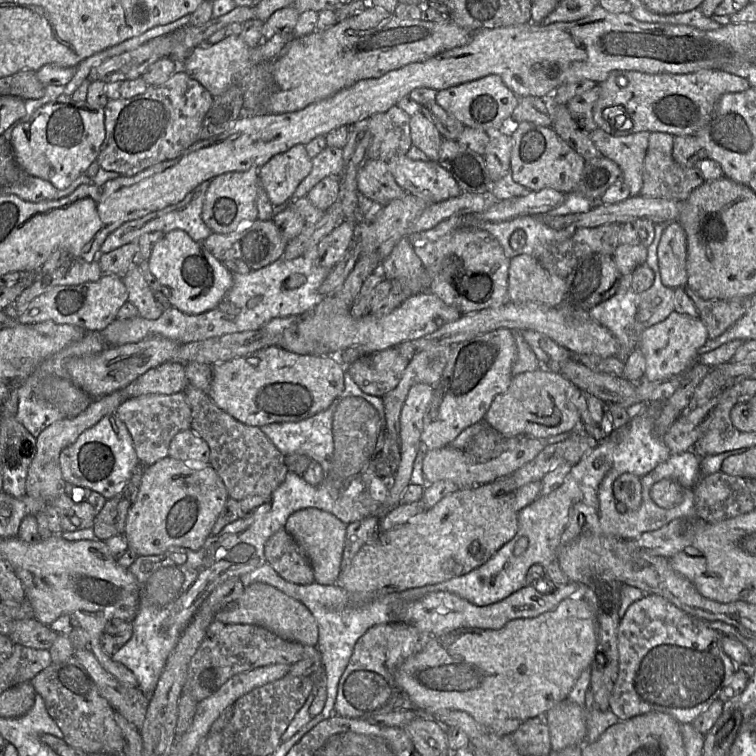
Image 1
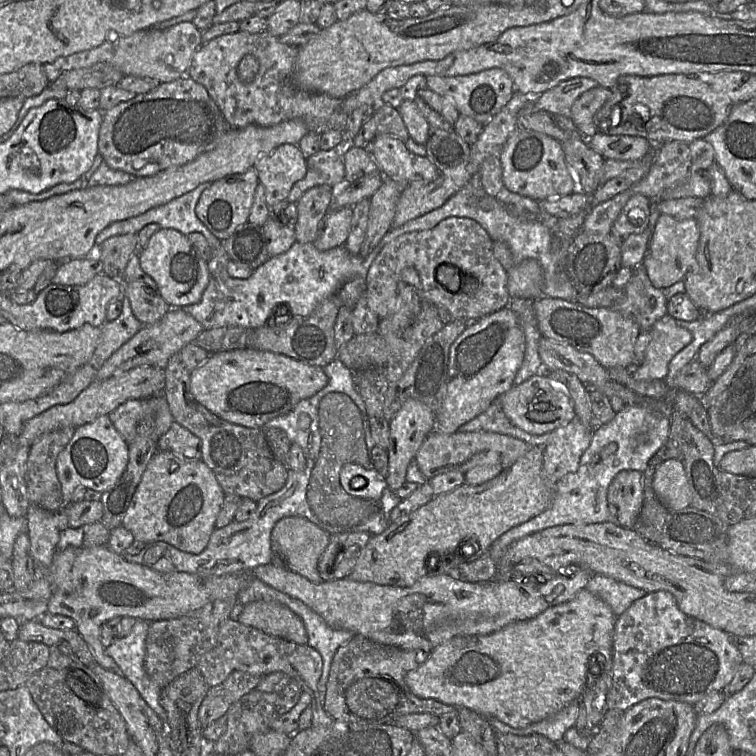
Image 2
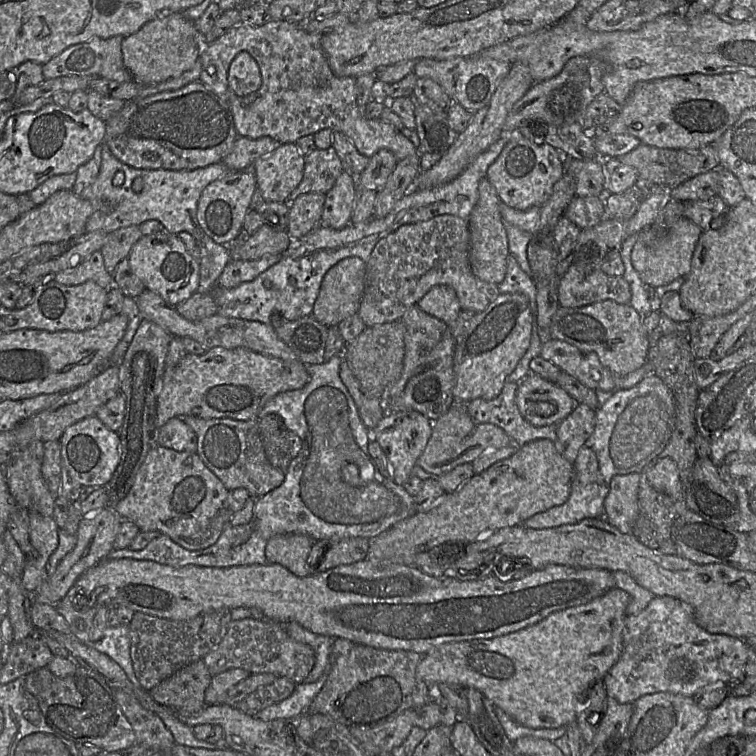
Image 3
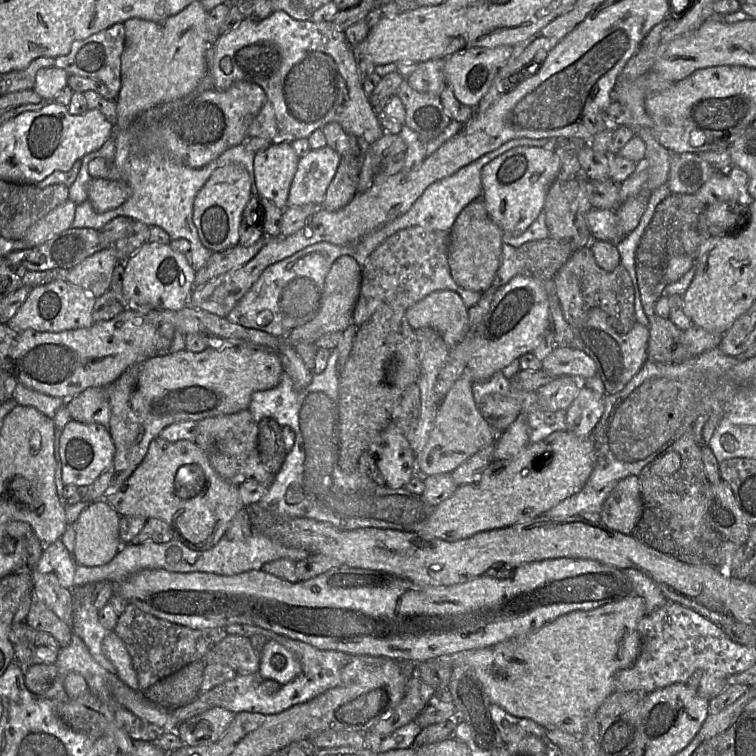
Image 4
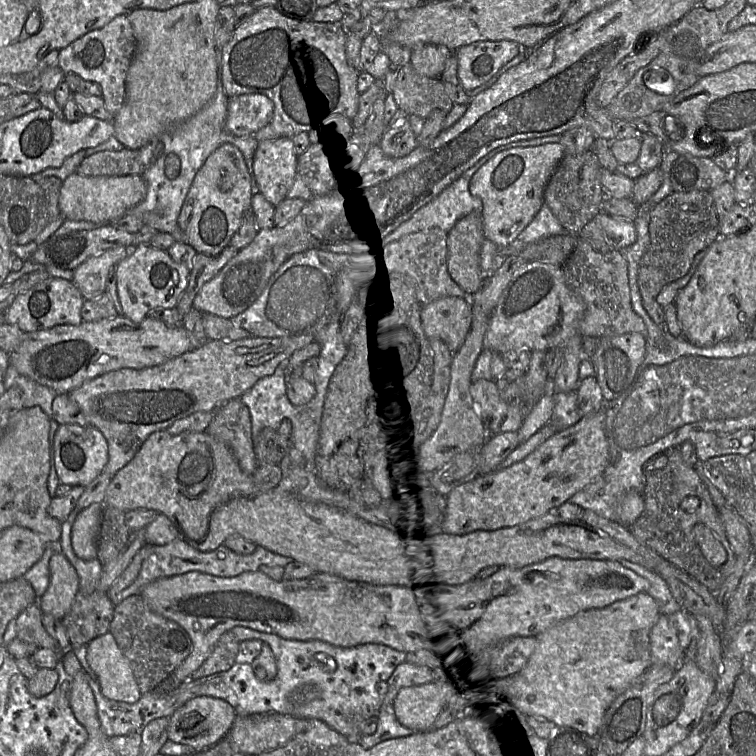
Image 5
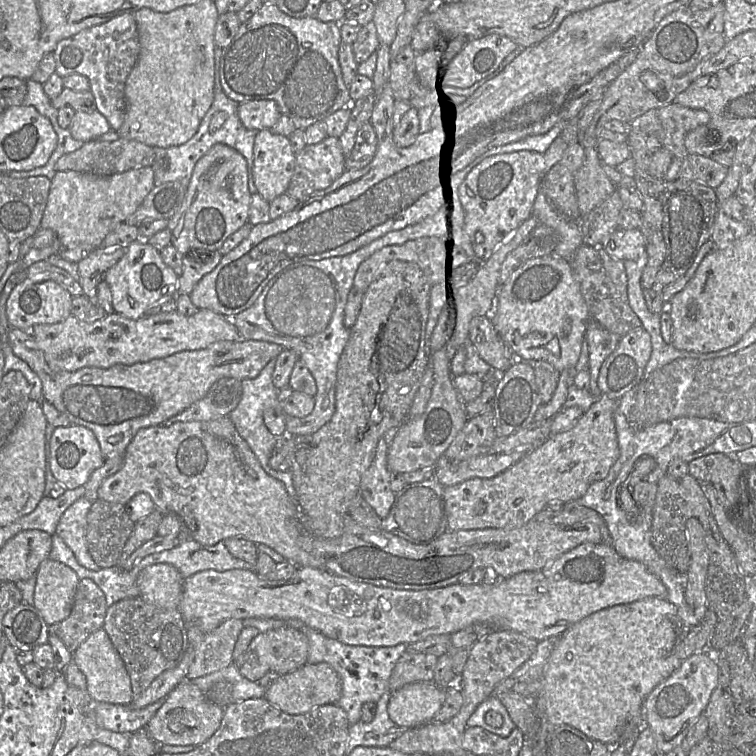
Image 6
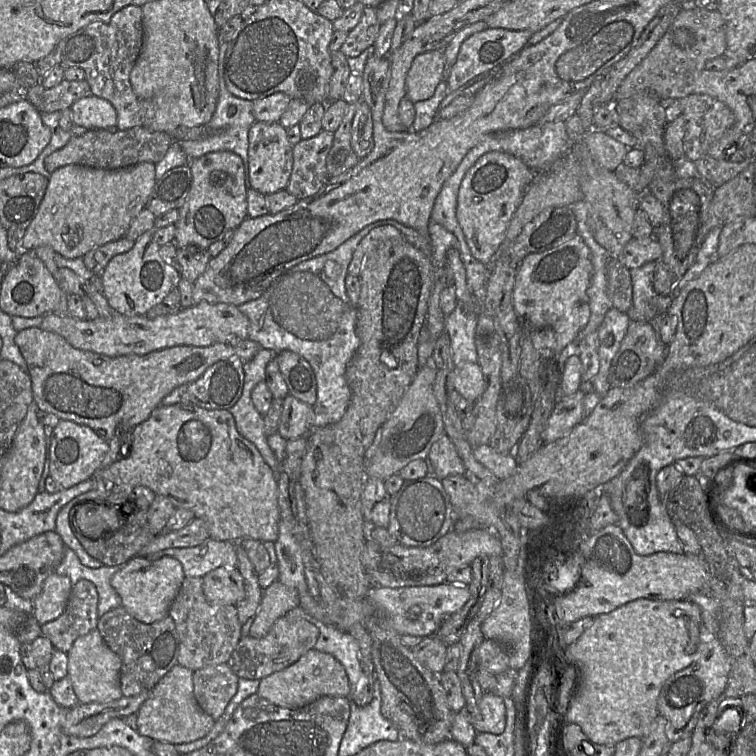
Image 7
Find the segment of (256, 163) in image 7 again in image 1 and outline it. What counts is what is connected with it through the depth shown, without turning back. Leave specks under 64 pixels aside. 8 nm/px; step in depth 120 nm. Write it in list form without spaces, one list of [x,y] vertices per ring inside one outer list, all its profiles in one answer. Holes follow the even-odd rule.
[[[299,144],[274,155],[258,168],[258,176],[271,204],[279,207],[291,201],[311,169],[312,158],[307,154],[305,145]]]

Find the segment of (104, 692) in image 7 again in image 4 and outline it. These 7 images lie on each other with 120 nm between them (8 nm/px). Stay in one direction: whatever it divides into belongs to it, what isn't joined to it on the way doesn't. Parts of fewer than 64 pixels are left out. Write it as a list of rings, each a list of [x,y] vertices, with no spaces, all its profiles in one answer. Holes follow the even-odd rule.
[[[109,632],[104,637],[102,650],[115,667],[118,678],[131,689],[139,691],[137,673],[133,667],[131,657],[124,643],[115,632]]]

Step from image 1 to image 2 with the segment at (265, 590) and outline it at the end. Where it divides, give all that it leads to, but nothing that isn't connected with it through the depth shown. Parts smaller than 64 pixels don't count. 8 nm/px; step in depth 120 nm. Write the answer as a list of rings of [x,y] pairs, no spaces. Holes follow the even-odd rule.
[[[258,600],[244,605],[240,623],[297,644],[305,645],[308,635],[302,619],[287,606]]]

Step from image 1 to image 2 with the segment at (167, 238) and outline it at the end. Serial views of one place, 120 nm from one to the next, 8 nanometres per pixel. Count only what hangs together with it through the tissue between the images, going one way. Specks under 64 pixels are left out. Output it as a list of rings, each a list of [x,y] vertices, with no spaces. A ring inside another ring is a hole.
[[[160,228],[147,245],[138,250],[142,270],[157,284],[158,294],[173,308],[200,301],[209,281],[207,262],[197,253],[188,237],[175,229]]]

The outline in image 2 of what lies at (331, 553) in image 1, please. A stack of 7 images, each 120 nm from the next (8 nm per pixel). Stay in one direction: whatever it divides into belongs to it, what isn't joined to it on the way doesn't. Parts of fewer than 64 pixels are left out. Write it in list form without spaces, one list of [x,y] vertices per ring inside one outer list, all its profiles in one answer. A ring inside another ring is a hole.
[[[288,516],[280,519],[271,532],[273,555],[283,558],[286,567],[300,574],[313,583],[324,581],[320,576],[317,565],[330,542],[331,534],[308,519],[301,516]]]

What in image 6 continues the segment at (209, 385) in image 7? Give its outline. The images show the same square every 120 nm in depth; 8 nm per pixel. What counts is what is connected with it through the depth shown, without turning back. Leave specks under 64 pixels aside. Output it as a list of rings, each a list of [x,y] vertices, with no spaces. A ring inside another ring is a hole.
[[[232,377],[221,378],[210,387],[202,399],[161,425],[169,426],[175,422],[209,421],[230,415],[240,402],[241,396],[242,380]]]

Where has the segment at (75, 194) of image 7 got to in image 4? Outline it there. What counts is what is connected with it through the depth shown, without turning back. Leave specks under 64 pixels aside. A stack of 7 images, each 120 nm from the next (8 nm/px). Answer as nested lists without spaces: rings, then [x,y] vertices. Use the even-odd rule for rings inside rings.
[[[93,178],[87,194],[93,209],[103,213],[122,205],[132,195],[132,188],[125,181]]]

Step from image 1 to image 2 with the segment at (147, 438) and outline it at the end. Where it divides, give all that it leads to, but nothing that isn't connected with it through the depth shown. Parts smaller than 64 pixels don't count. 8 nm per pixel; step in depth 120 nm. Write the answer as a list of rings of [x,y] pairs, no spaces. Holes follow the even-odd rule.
[[[156,395],[144,399],[129,399],[114,409],[109,415],[111,422],[127,443],[137,435],[137,427],[143,418],[150,418],[158,439],[164,435],[174,418],[163,396]]]

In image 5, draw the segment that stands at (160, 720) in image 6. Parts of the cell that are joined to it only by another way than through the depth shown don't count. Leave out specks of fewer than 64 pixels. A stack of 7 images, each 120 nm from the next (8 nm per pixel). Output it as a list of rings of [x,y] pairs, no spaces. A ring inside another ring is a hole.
[[[198,696],[188,700],[168,717],[168,740],[184,744],[193,751],[202,751],[218,743],[231,730],[237,715],[226,701],[209,696]]]

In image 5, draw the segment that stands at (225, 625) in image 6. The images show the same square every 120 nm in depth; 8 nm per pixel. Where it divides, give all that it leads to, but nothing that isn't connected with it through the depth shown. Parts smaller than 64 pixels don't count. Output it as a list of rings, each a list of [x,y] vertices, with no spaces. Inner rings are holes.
[[[230,631],[223,633],[219,637],[211,654],[191,674],[190,679],[199,679],[228,671],[236,662],[239,645],[240,641]]]

